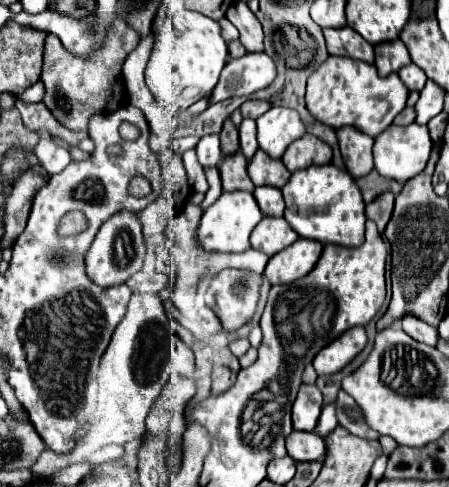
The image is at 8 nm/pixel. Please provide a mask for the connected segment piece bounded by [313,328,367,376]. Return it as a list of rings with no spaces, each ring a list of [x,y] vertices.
[[[349,328],[347,332],[343,332],[343,336],[339,336],[339,340],[333,340],[331,344],[327,344],[327,348],[323,348],[323,352],[319,352],[319,356],[315,356],[313,368],[315,368],[317,376],[327,376],[327,374],[339,372],[365,346],[367,346],[365,328]]]

